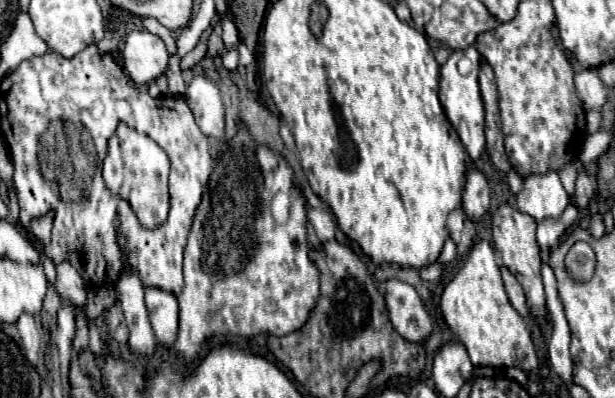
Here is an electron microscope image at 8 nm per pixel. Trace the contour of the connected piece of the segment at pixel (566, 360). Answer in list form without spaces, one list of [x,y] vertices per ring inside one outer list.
[[[543,262],[541,266],[541,276],[543,276],[543,284],[545,284],[545,294],[547,294],[547,308],[553,320],[553,332],[549,338],[549,362],[553,366],[553,370],[567,382],[573,382],[573,362],[571,362],[571,354],[569,354],[569,324],[561,306],[561,300],[557,296],[557,280],[555,280],[555,272],[553,268]]]

